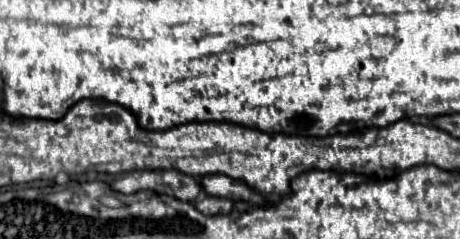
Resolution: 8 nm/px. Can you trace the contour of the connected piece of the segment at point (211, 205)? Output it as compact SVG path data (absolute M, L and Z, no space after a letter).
M205 196L205 200L199 200L195 206L205 216L217 216L217 214L229 214L229 212L233 212L233 202L229 198L219 200L217 196Z

